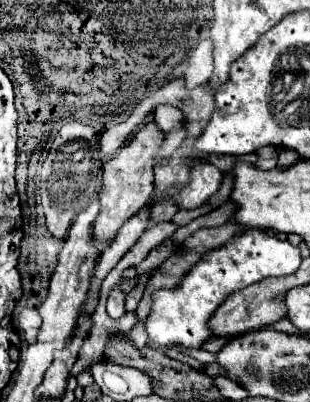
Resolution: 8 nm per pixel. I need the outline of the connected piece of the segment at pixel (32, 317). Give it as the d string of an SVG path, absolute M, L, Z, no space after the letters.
M24 309L24 311L18 315L16 323L18 323L18 329L24 331L26 341L28 341L28 343L34 343L34 341L36 341L36 335L38 335L38 327L40 327L40 323L42 323L42 319L40 319L40 315L36 313L36 310Z

